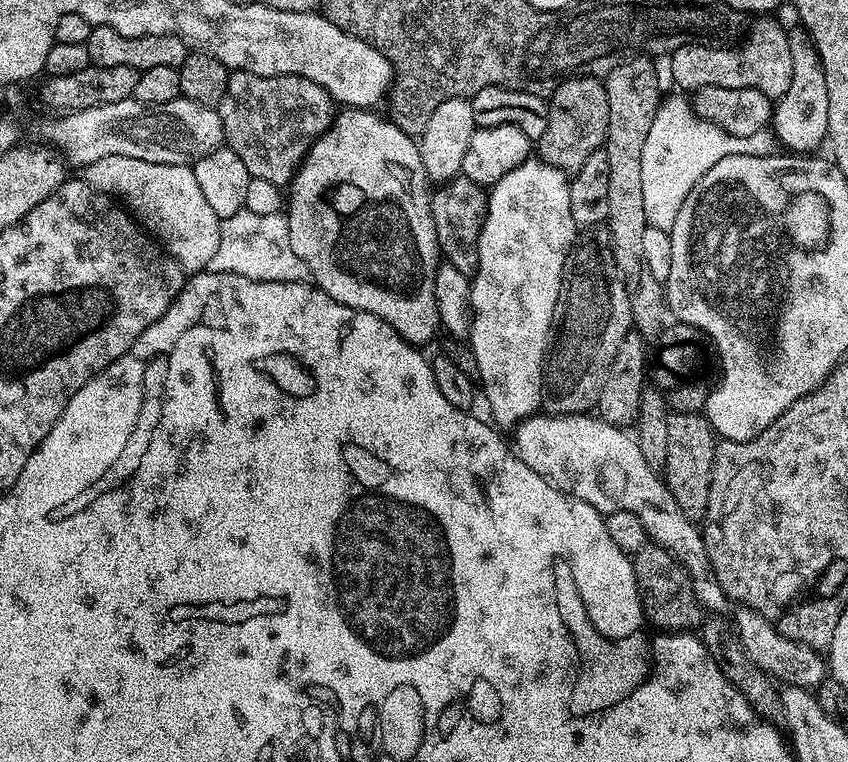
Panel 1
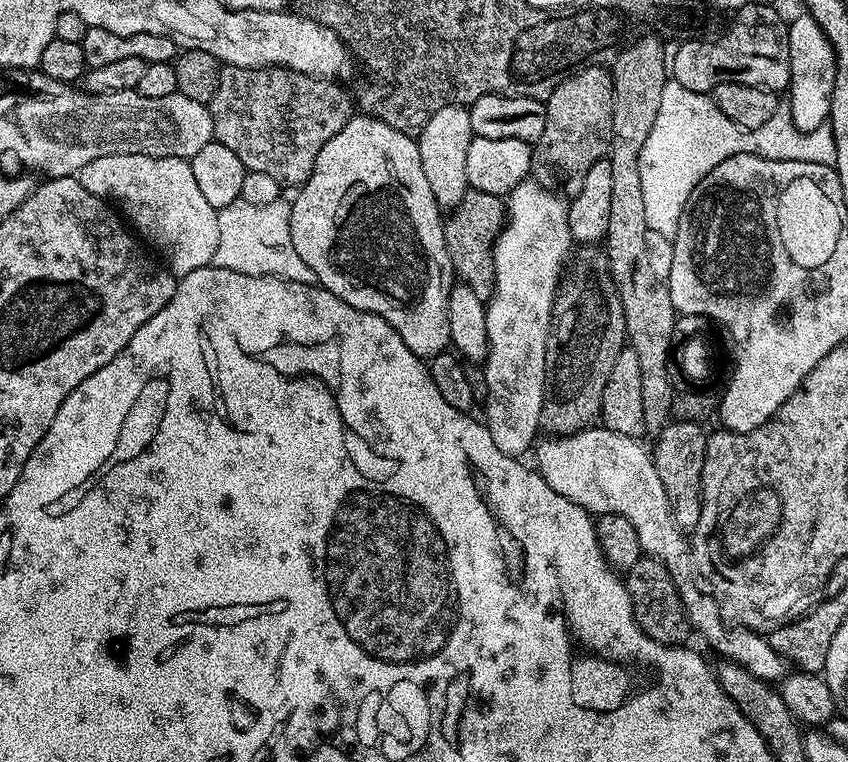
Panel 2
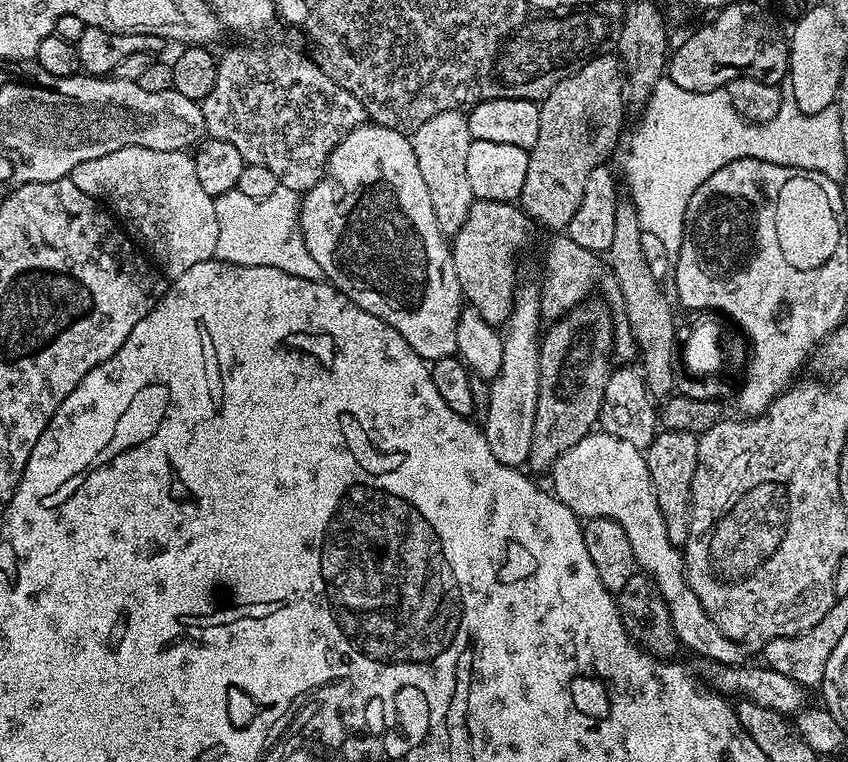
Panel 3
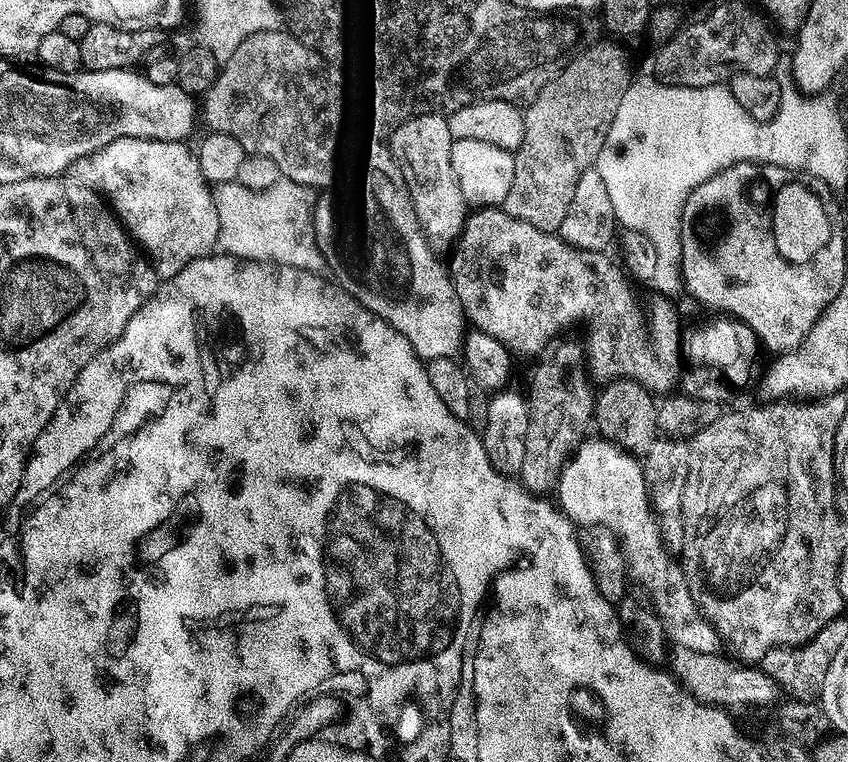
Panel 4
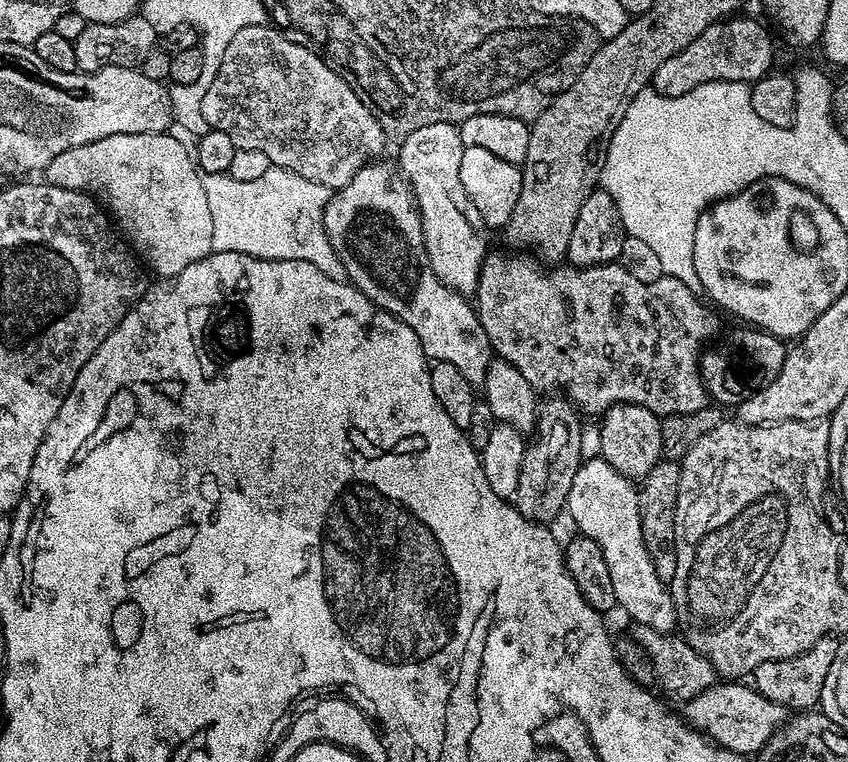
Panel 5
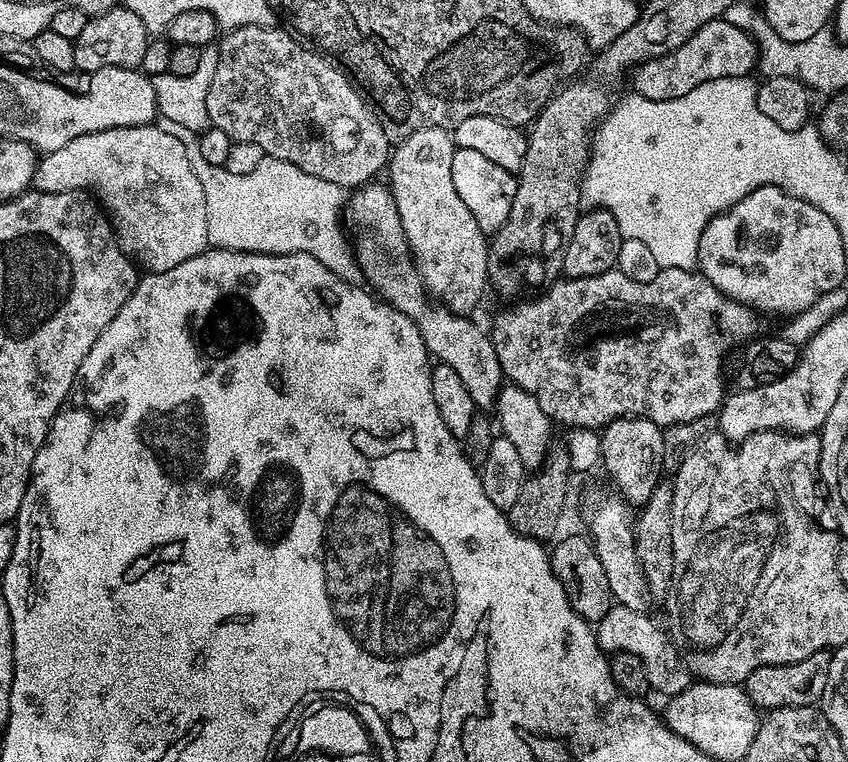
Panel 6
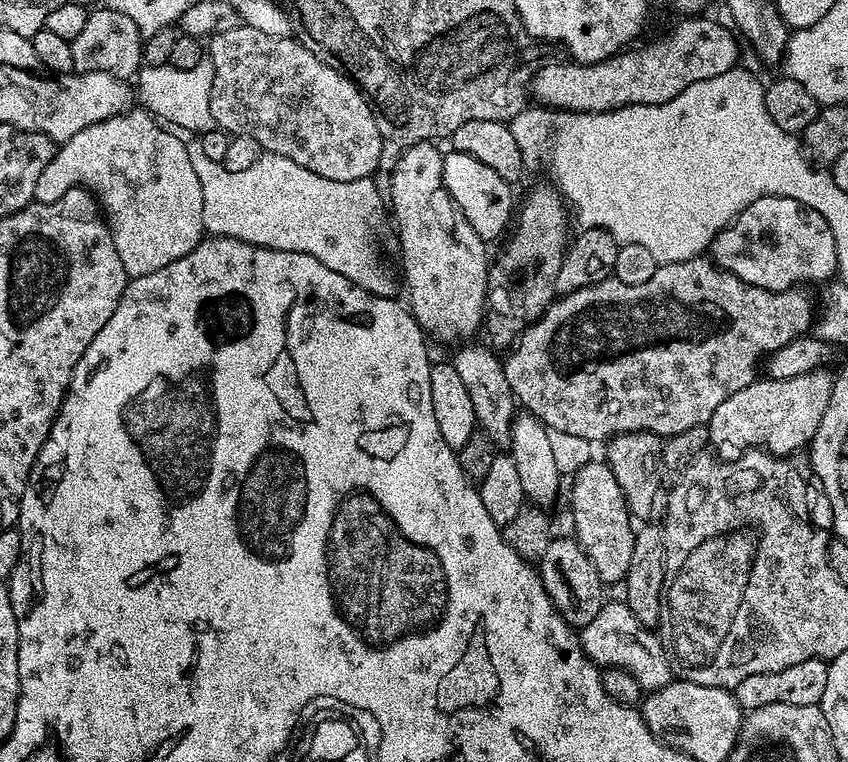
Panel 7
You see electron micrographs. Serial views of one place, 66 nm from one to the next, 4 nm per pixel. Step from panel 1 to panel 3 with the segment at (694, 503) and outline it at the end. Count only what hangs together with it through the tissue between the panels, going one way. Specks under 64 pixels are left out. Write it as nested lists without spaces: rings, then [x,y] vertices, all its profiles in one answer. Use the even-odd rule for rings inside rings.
[[[657,431],[644,452],[644,461],[650,470],[650,482],[658,498],[658,510],[662,510],[668,535],[680,542],[688,536],[688,510],[697,460],[698,436],[694,432]]]

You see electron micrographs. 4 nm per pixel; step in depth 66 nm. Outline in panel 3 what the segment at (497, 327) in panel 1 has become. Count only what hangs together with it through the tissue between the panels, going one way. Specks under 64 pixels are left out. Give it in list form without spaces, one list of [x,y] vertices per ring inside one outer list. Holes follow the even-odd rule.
[[[535,291],[524,292],[515,299],[510,315],[506,320],[506,329],[502,339],[502,370],[491,381],[492,397],[490,398],[489,417],[482,425],[490,454],[511,468],[527,465],[530,454],[530,442],[534,432],[534,410],[538,394],[540,377],[540,345],[536,326],[540,323],[540,308]]]

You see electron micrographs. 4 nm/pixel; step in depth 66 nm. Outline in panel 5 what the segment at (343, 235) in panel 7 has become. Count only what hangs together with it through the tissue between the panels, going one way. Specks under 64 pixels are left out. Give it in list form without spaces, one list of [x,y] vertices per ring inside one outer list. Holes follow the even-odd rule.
[[[275,166],[251,182],[238,182],[227,172],[205,172],[203,177],[206,202],[210,202],[210,222],[214,222],[214,252],[241,252],[263,260],[305,260],[316,264],[326,278],[348,282],[342,258],[334,254],[324,229],[329,188]]]

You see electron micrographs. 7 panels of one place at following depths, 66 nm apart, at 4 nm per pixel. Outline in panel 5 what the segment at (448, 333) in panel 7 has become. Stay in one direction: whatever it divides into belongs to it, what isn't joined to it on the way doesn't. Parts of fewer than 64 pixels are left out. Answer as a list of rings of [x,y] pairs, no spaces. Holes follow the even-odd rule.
[[[434,122],[407,133],[400,144],[399,171],[408,181],[420,211],[424,231],[424,249],[434,274],[450,290],[468,298],[475,293],[480,281],[482,262],[490,251],[489,229],[482,214],[470,202],[466,190],[462,190],[462,154],[464,143],[460,141],[460,129],[455,124]]]

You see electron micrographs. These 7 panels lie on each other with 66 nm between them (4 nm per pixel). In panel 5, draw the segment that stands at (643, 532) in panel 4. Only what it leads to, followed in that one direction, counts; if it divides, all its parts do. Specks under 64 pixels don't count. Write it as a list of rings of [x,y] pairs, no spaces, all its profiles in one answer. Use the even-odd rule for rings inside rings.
[[[602,458],[584,460],[578,474],[574,474],[574,486],[570,486],[570,494],[566,505],[566,516],[576,523],[575,531],[582,536],[589,536],[598,546],[602,546],[602,558],[606,558],[606,566],[610,566],[610,582],[614,586],[614,598],[619,611],[624,611],[637,625],[645,624],[665,634],[677,631],[676,604],[672,600],[669,585],[658,574],[650,554],[646,550],[646,542],[642,534],[642,518],[640,517],[640,493],[633,481],[626,479],[614,466],[610,466]]]

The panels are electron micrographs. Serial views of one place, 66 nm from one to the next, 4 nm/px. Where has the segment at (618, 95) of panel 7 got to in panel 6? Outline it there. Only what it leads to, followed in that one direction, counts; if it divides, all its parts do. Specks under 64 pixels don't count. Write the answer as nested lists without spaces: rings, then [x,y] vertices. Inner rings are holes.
[[[728,18],[711,20],[673,52],[638,65],[630,76],[631,91],[651,100],[682,98],[682,94],[690,94],[690,90],[694,90],[694,86],[702,86],[702,82],[749,75],[756,60],[758,64],[757,43],[747,27],[739,28],[731,24]]]

